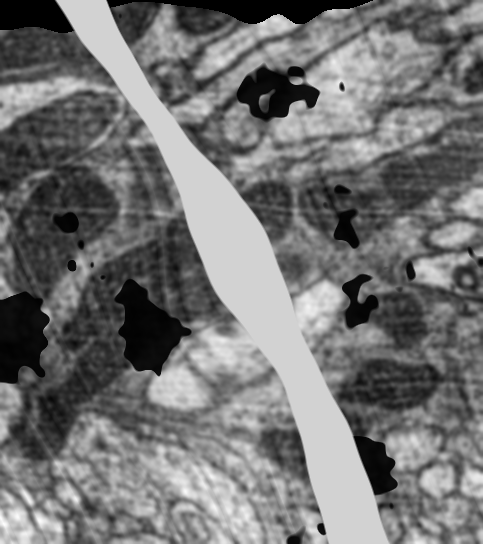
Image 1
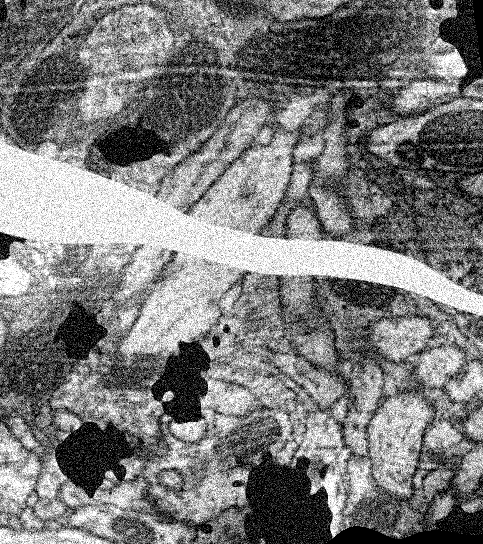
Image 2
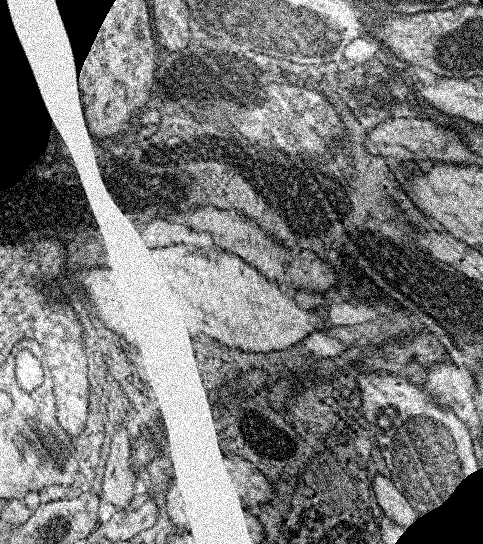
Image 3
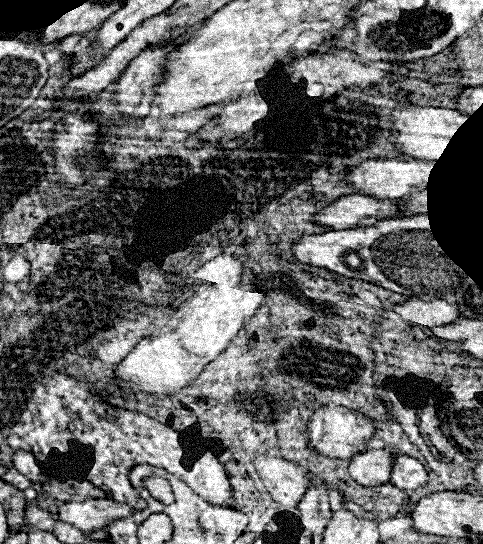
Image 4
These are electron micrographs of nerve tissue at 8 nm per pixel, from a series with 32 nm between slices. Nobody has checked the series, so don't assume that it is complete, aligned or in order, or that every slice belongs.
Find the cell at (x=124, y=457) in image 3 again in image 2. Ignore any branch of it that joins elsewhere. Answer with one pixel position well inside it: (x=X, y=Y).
(x=328, y=390)

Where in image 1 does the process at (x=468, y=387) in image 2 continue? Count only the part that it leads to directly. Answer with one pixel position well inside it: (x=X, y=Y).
(x=474, y=486)

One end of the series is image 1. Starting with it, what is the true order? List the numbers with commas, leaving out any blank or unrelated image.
1, 4, 3, 2

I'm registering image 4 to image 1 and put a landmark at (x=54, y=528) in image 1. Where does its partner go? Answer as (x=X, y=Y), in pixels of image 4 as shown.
(x=13, y=499)

